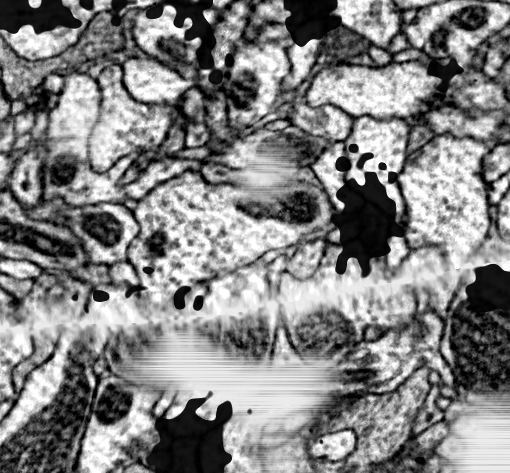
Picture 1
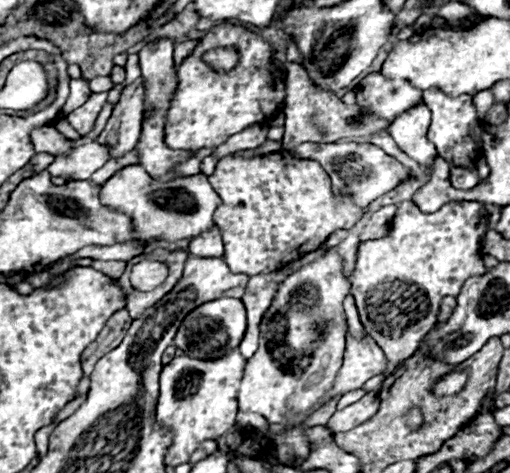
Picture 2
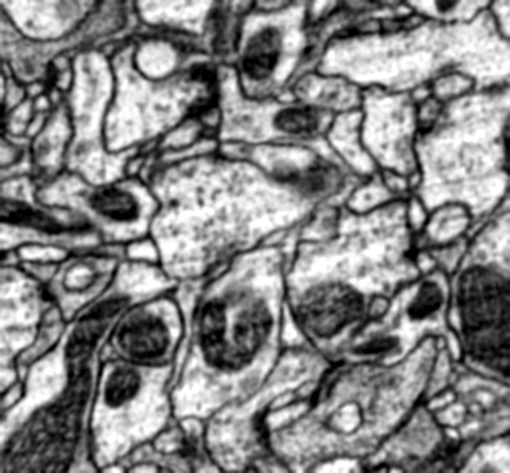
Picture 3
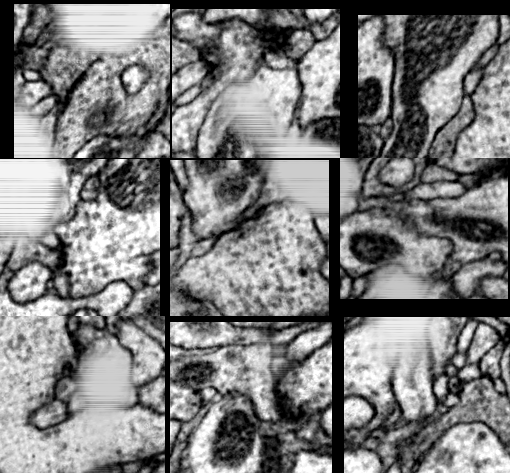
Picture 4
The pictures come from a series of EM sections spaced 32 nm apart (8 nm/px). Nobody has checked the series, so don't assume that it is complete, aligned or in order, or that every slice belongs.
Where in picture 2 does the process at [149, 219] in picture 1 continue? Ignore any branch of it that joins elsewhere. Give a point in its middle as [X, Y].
[273, 209]

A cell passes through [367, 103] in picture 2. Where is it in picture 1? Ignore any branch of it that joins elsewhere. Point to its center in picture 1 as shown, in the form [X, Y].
[326, 121]

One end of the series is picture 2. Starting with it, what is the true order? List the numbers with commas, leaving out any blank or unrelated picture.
2, 4, 3, 1

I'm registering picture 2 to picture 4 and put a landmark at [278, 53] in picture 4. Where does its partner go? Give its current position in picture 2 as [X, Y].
[254, 432]

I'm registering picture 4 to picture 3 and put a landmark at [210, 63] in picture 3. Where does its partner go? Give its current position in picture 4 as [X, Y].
[285, 420]

